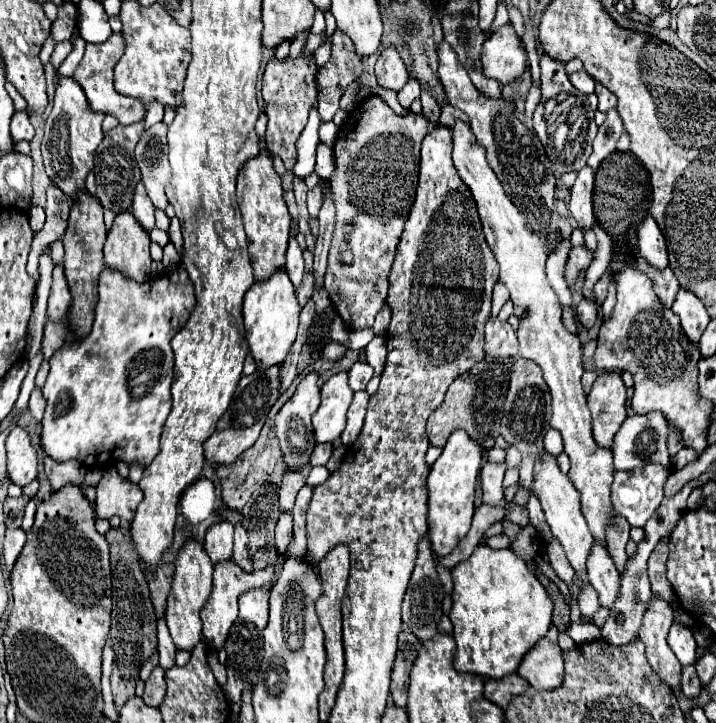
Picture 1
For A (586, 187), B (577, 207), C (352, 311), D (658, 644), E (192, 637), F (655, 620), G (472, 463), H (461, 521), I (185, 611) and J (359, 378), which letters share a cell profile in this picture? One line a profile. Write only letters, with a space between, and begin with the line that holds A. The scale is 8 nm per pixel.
A B
C
D F
E I
G H
J

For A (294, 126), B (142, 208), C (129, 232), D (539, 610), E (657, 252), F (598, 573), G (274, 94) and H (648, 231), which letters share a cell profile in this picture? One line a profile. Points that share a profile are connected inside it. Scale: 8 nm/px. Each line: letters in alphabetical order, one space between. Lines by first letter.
A G
B
C
D
E H
F

